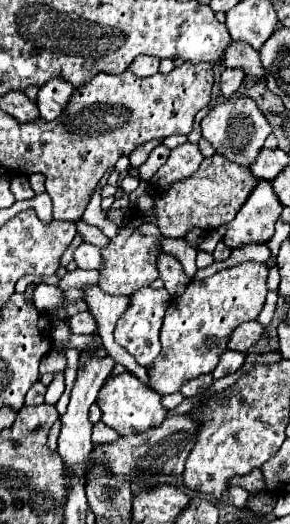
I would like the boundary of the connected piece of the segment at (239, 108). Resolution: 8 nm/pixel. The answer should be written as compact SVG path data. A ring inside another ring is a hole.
M235 97L215 105L209 111L209 115L201 121L201 129L203 129L203 137L215 147L219 155L225 155L229 161L239 163L245 169L249 169L249 163L257 159L257 151L261 151L267 135L271 133L271 125L265 119L263 111L249 97Z

